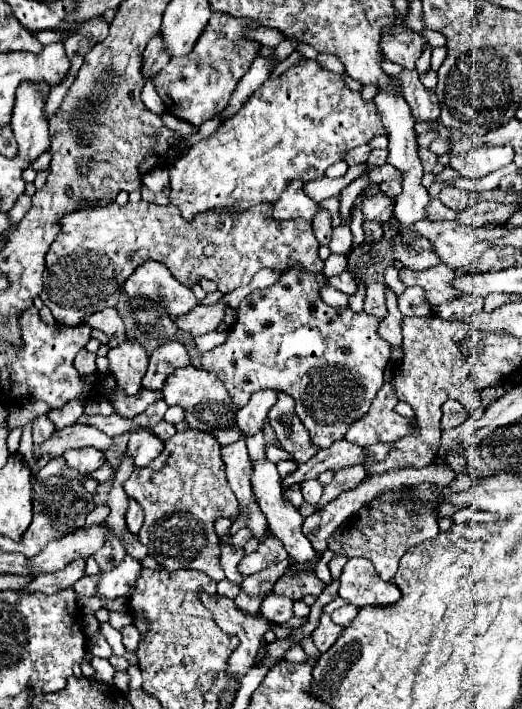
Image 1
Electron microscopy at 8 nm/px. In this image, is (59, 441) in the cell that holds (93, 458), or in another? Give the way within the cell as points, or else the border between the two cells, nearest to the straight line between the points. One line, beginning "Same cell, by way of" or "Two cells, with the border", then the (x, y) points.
Two cells, with the border (63, 456), (63, 453), (66, 453), (68, 450), (84, 449), (87, 447), (99, 449), (99, 451), (104, 452)

